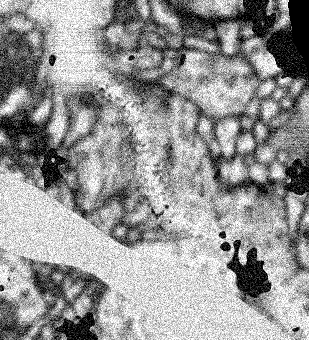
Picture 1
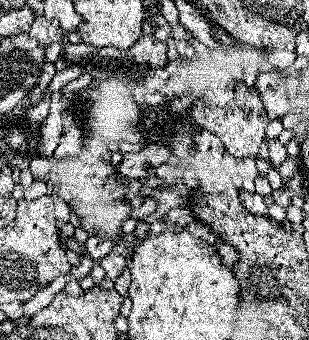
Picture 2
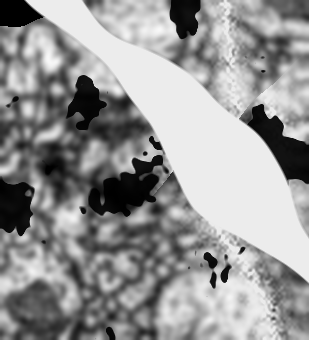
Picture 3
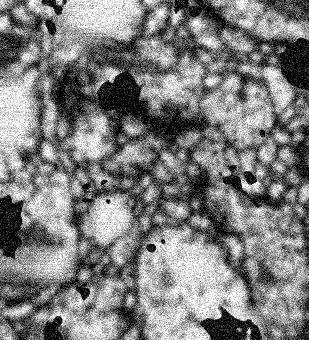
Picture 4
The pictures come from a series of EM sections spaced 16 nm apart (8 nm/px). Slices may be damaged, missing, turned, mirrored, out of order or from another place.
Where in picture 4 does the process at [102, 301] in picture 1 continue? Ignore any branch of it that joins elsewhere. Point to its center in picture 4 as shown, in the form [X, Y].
[191, 309]

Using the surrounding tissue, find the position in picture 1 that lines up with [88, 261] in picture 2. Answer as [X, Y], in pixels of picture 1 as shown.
[62, 302]

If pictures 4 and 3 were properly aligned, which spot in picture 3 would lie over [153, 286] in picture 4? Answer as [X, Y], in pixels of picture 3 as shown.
[179, 326]

